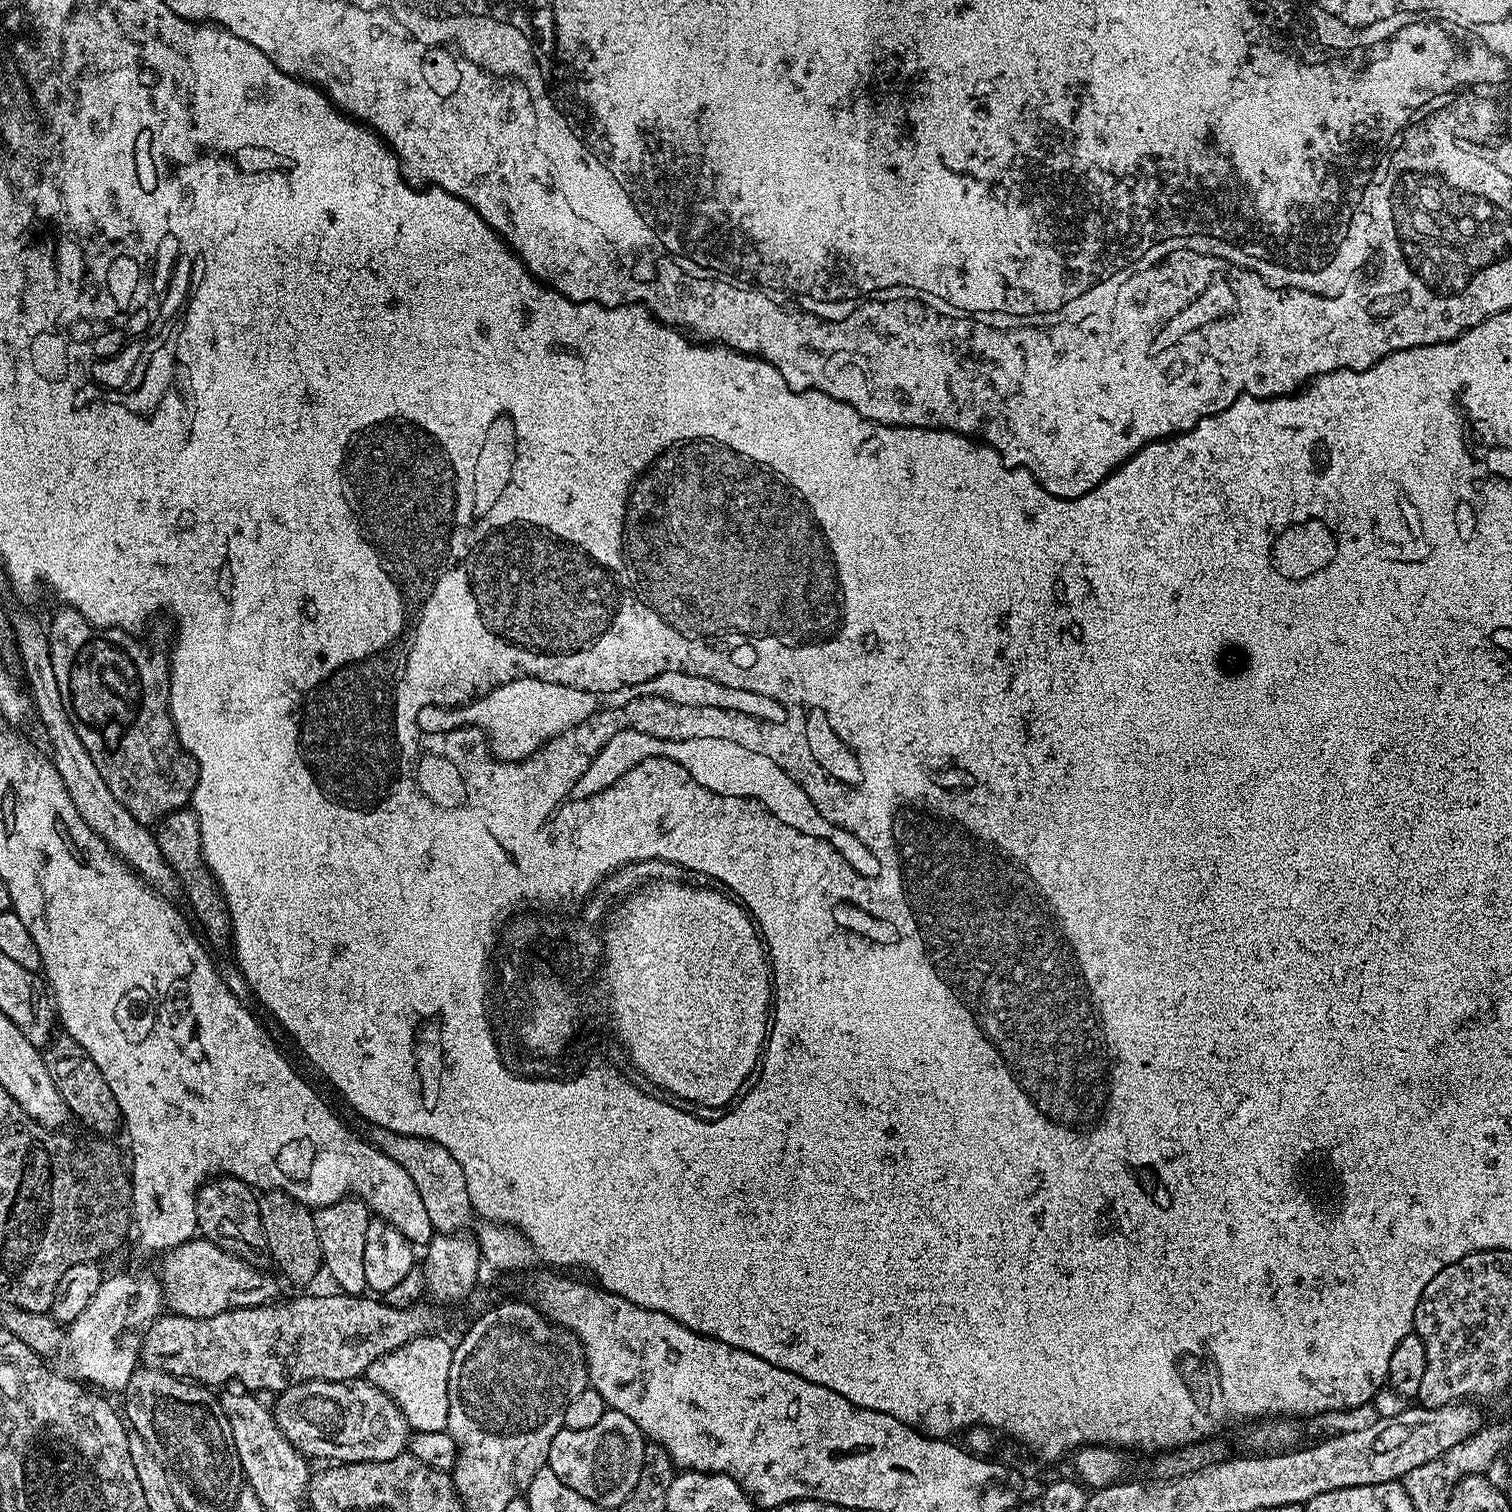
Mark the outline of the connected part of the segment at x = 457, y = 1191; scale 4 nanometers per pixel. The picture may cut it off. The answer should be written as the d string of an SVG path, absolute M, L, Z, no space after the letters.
M375 1126L367 1130L368 1143L382 1150L382 1154L394 1158L394 1162L398 1162L398 1166L410 1174L412 1188L418 1190L429 1225L436 1232L464 1232L467 1224L474 1220L474 1213L470 1194L466 1190L466 1174L462 1174L462 1166L458 1166L454 1154L450 1154L450 1150L436 1140L398 1134L394 1130Z

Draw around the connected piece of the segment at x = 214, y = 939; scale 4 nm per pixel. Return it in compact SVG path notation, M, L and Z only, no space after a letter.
M191 810L170 813L169 816L159 821L155 834L158 848L162 850L168 865L176 871L177 877L182 881L183 895L188 895L188 904L192 907L193 914L196 915L195 923L198 928L198 923L200 923L199 931L203 939L213 949L224 947L227 949L232 942L232 919L228 913L224 895L220 893L220 888L216 884L216 879L204 866L202 834L196 813Z

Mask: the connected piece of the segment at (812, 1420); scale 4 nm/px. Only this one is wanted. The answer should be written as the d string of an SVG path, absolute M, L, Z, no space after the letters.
M544 1270L533 1282L536 1291L534 1303L548 1319L555 1324L568 1328L580 1340L584 1348L584 1357L588 1367L588 1382L591 1388L602 1394L605 1405L614 1411L621 1411L629 1416L649 1441L661 1444L672 1457L672 1463L684 1470L694 1472L721 1472L734 1478L747 1490L757 1505L774 1510L783 1504L793 1504L795 1500L823 1500L825 1504L837 1504L842 1510L855 1510L859 1504L880 1504L880 1480L904 1480L906 1476L914 1476L914 1434L917 1429L904 1424L890 1414L882 1414L874 1410L857 1408L855 1404L842 1398L834 1390L822 1386L818 1382L810 1382L790 1370L782 1370L746 1350L738 1350L721 1340L713 1340L711 1336L702 1336L682 1326L674 1318L661 1312L646 1310L618 1294L608 1292L595 1283L583 1284L580 1280L571 1280L568 1276L559 1276L559 1271Z

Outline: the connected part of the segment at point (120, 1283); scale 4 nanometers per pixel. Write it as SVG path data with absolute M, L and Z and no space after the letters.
M128 1272L105 1275L98 1294L94 1294L94 1302L78 1314L75 1322L67 1325L66 1349L72 1359L71 1375L85 1385L105 1388L100 1389L105 1393L123 1393L140 1360L141 1332L162 1315L164 1307L164 1292L155 1275L131 1276Z

